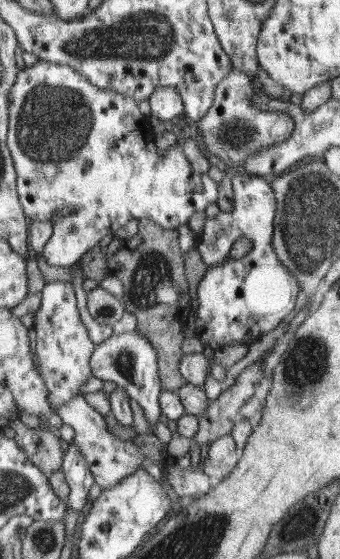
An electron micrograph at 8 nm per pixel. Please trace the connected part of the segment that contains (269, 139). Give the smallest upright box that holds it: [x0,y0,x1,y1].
[198,67,294,172]

